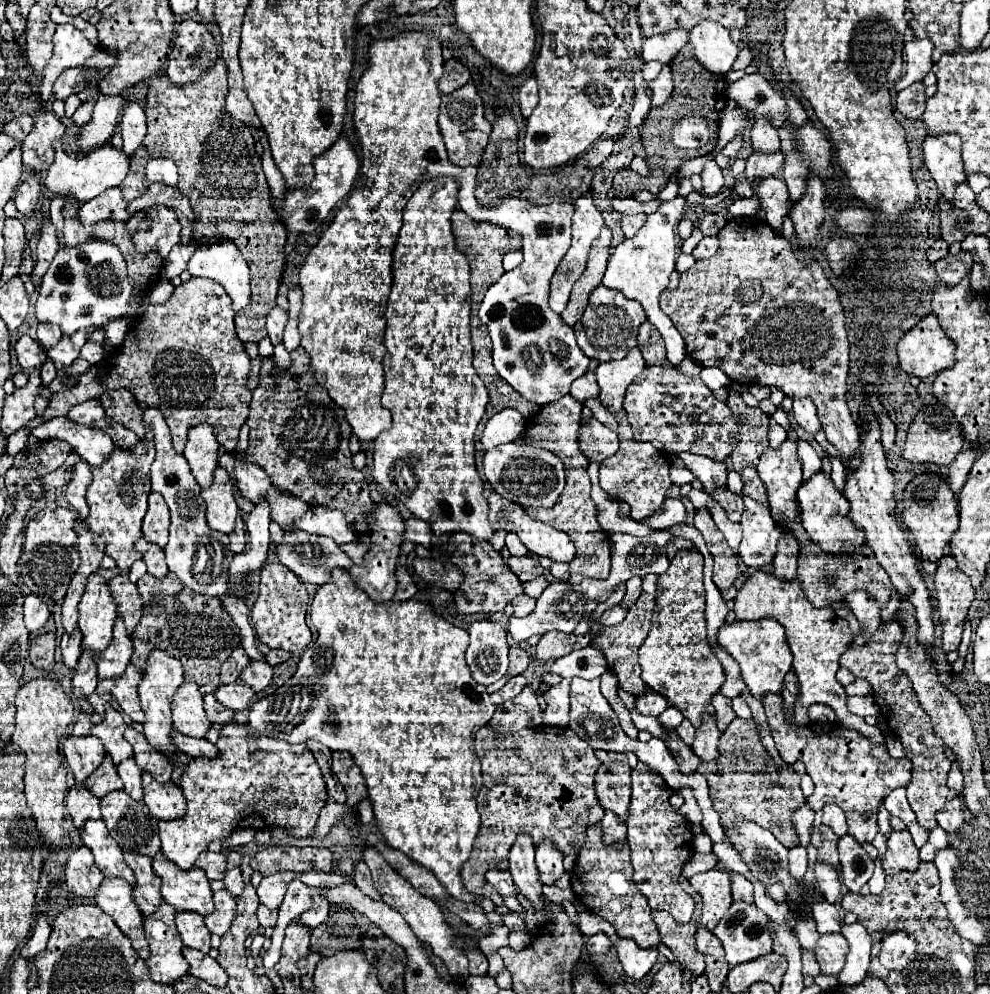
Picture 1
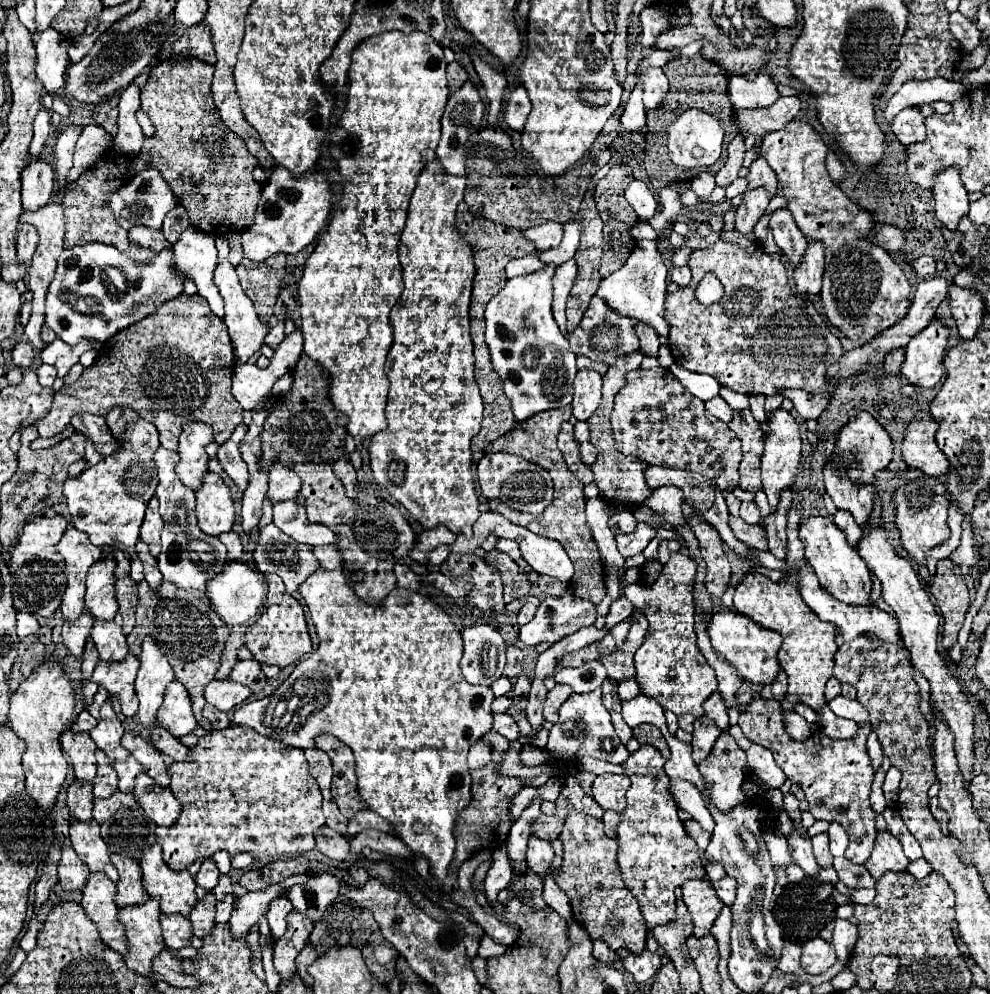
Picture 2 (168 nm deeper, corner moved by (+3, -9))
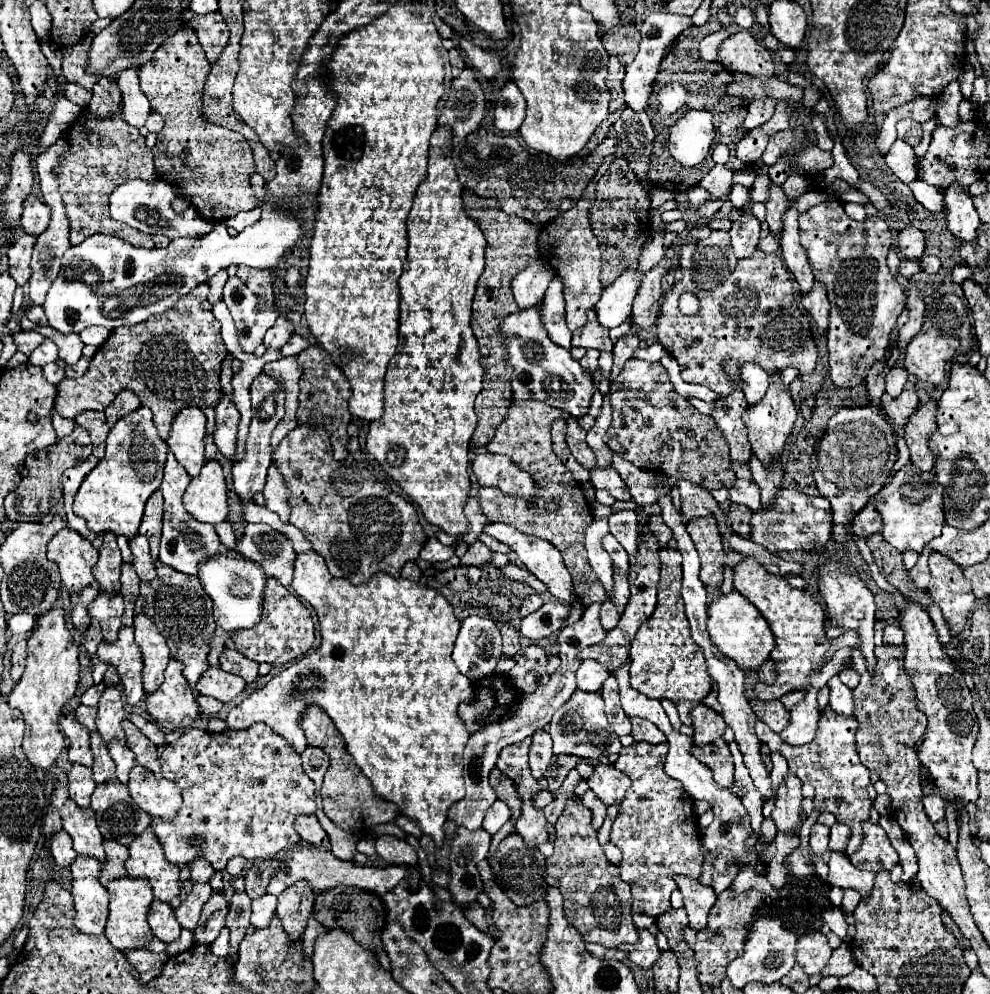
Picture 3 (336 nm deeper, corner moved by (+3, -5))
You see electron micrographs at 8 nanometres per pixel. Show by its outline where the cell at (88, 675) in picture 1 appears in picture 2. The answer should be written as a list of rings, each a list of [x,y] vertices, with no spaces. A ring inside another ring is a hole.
[[[88,638],[86,648],[84,648],[84,654],[82,654],[82,676],[84,676],[82,680],[84,680],[84,682],[90,680],[90,676],[92,676],[96,664],[98,664],[98,652],[96,652],[94,642]]]

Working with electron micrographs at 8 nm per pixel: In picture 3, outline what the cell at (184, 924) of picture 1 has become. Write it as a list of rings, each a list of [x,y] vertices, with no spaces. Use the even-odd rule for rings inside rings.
[[[152,902],[148,910],[148,924],[152,934],[162,942],[172,942],[180,936],[180,924],[176,922],[174,910],[166,902]]]

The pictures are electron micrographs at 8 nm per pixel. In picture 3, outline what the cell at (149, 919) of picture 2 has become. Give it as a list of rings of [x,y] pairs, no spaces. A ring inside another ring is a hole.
[[[124,876],[124,878],[114,878],[114,882],[108,882],[106,890],[110,894],[110,914],[104,936],[120,952],[126,948],[144,948],[152,940],[152,930],[148,926],[148,908],[154,900],[152,888],[142,878]]]

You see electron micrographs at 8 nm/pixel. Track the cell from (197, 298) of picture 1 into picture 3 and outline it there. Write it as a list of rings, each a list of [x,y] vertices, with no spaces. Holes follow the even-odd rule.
[[[202,284],[186,294],[186,298],[180,298],[172,310],[136,326],[114,330],[92,358],[84,376],[64,378],[58,384],[56,412],[74,420],[84,410],[104,410],[118,392],[132,390],[140,396],[142,406],[154,412],[158,434],[166,440],[174,416],[184,406],[216,406],[222,398],[220,364],[226,356],[226,346],[220,336],[220,322],[212,312],[200,308],[208,293],[208,284]]]

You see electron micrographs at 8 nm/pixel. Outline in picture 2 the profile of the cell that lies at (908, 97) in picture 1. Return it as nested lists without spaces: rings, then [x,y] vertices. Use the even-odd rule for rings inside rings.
[[[908,108],[902,110],[892,122],[892,132],[898,136],[898,140],[902,144],[914,144],[914,142],[922,142],[926,138],[926,130],[924,130],[924,116],[920,114],[920,108]]]

